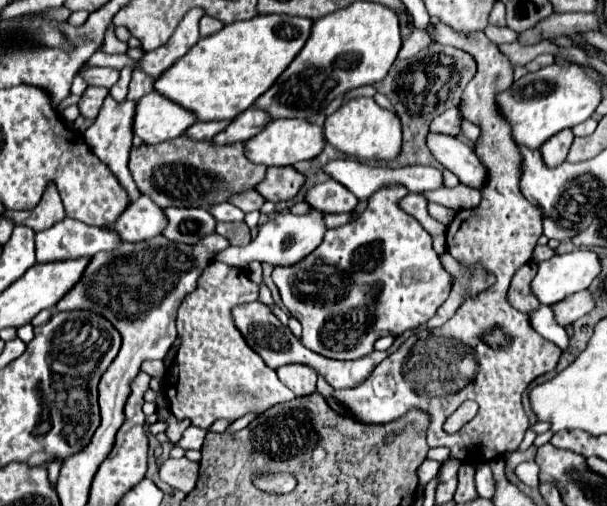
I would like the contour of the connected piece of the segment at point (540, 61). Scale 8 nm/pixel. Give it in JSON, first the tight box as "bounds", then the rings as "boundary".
{"bounds":[527,53,553,71],"boundary":[[[549,53],[539,55],[531,63],[527,63],[527,71],[539,71],[539,69],[543,69],[547,65],[553,65],[553,55],[549,55]]]}

